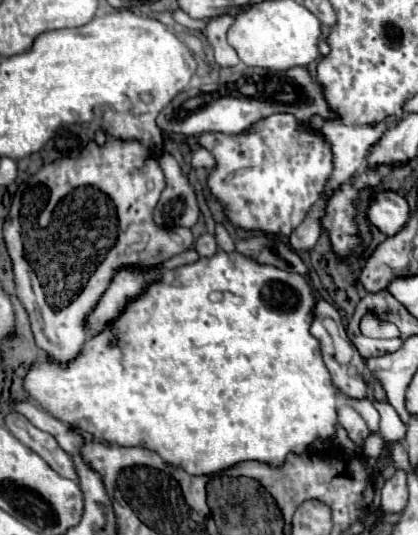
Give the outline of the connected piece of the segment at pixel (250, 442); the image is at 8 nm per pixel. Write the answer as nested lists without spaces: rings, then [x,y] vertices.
[[[217,251],[211,259],[199,259],[191,265],[177,267],[173,271],[165,271],[163,279],[153,283],[141,297],[131,301],[121,317],[113,323],[113,333],[105,329],[97,337],[89,339],[83,353],[71,361],[67,367],[57,363],[33,365],[25,377],[25,391],[33,397],[41,407],[59,421],[67,421],[69,425],[91,433],[99,441],[115,443],[121,447],[145,447],[161,455],[163,461],[171,465],[183,467],[189,475],[211,475],[225,471],[241,461],[261,461],[271,467],[281,467],[289,453],[301,455],[313,441],[331,441],[337,435],[337,389],[331,383],[331,375],[321,357],[321,343],[311,335],[311,323],[315,319],[317,293],[311,287],[309,279],[277,269],[273,265],[263,265],[251,257],[245,257],[237,251],[225,253]]]

